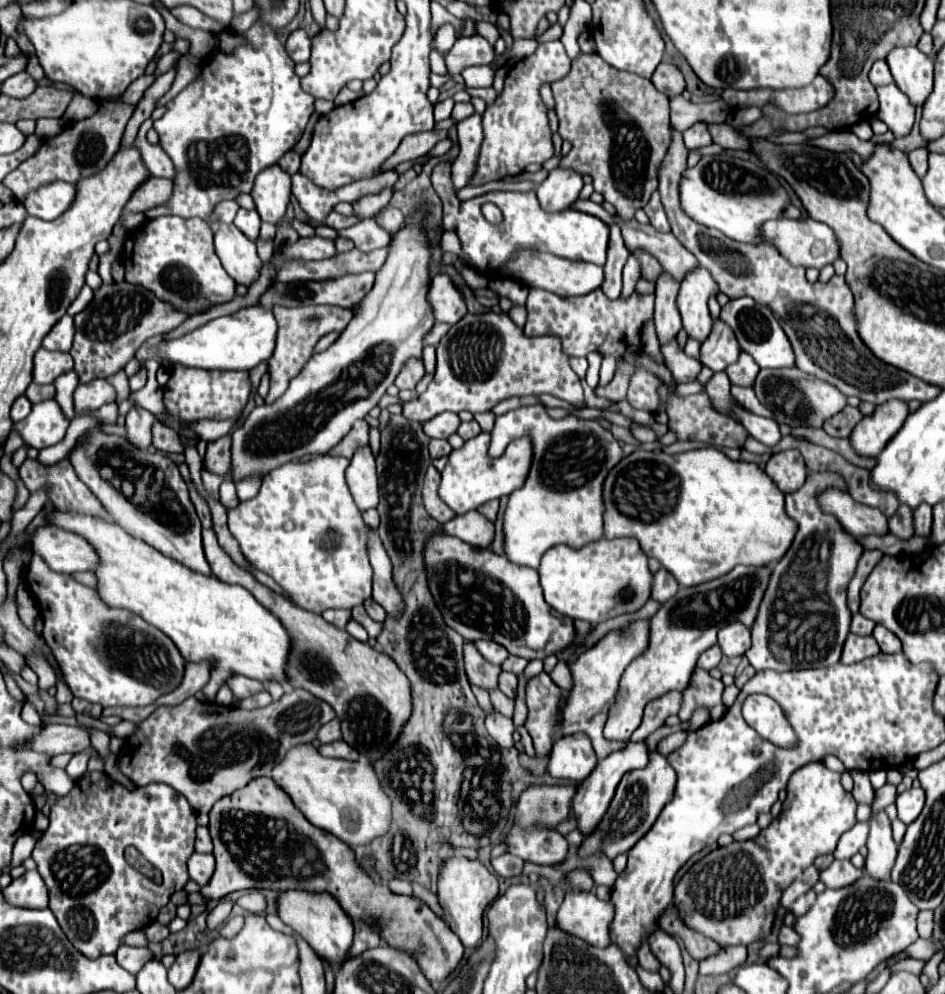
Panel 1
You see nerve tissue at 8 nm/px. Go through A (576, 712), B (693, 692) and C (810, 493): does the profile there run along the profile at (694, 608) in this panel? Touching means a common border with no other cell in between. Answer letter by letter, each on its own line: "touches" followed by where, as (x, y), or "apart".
A: touches (619, 685)
B: touches (689, 679)
C: touches (762, 596)

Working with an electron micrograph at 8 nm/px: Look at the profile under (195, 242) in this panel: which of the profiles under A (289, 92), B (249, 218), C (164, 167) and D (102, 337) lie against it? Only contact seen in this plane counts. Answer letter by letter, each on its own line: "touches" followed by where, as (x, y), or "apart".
A: touches (180, 217)
B: apart
C: apart
D: touches (157, 297)

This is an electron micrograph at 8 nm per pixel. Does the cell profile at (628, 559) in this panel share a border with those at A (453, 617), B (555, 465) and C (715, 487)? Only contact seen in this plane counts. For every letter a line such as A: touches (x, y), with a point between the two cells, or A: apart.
A: touches (546, 601)
B: touches (566, 545)
C: touches (629, 536)

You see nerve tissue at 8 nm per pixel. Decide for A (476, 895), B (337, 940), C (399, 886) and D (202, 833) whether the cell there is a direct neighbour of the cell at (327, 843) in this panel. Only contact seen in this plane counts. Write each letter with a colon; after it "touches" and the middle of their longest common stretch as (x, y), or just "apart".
A: touches (454, 932)
B: touches (322, 891)
C: touches (396, 893)
D: touches (211, 839)

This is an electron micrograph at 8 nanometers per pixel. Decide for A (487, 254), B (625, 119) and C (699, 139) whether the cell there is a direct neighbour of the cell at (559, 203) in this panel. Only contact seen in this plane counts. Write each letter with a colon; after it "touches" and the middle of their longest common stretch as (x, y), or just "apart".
A: touches (544, 209)
B: touches (569, 169)
C: apart

